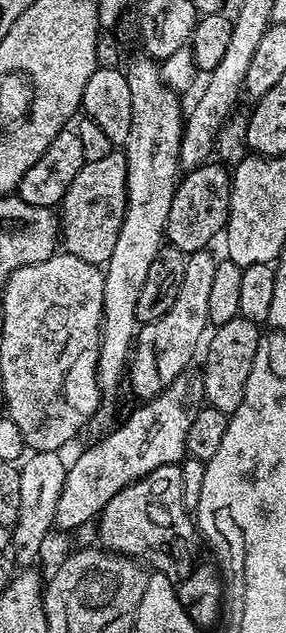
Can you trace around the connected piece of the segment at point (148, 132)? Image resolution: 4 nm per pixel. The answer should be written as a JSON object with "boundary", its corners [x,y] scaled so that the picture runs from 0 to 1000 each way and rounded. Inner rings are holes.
{"boundary":[[[500,85],[462,103],[441,107],[448,117],[448,128],[455,130],[455,155],[469,161],[469,193],[455,193],[455,218],[427,231],[434,246],[448,253],[448,319],[441,322],[441,332],[434,333],[434,349],[427,357],[413,363],[413,382],[399,382],[399,401],[385,401],[378,415],[360,425],[364,431],[364,494],[357,496],[357,515],[350,517],[350,551],[343,553],[343,610],[350,611],[350,622],[360,635],[343,641],[343,648],[322,656],[322,662],[311,664],[304,681],[311,684],[336,682],[332,686],[364,686],[395,675],[399,665],[392,662],[406,657],[406,618],[420,613],[420,605],[441,600],[441,583],[455,575],[455,564],[462,559],[462,545],[476,536],[476,526],[483,523],[483,507],[476,504],[476,491],[483,490],[483,471],[497,466],[497,450],[510,447],[510,431],[524,428],[524,414],[538,414],[538,408],[552,401],[559,392],[577,390],[580,374],[573,370],[573,359],[580,357],[580,344],[594,344],[594,319],[608,313],[615,305],[615,294],[622,289],[622,280],[636,272],[636,261],[629,258],[629,226],[636,224],[636,212],[643,210],[643,191],[650,188],[647,172],[629,172],[633,153],[619,147],[605,145],[598,139],[577,133],[573,125],[559,120],[559,101],[549,100],[528,87]]]}

